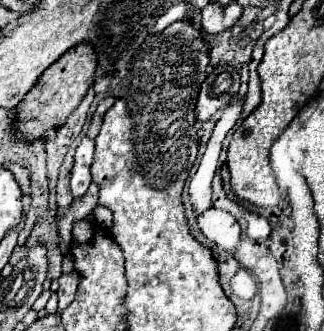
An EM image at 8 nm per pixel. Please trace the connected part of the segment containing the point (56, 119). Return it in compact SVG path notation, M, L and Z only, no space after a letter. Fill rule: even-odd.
M78 43L76 47L66 51L54 65L48 67L48 71L34 85L34 89L30 89L28 95L22 99L22 103L16 107L18 137L24 141L34 141L40 137L44 139L50 129L62 125L84 99L88 87L94 81L94 71L96 71L96 53L90 43Z

